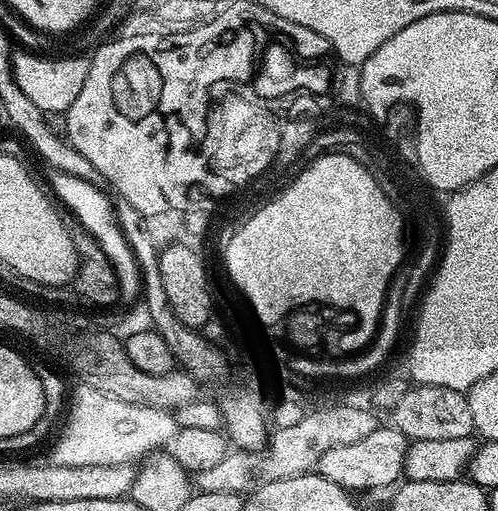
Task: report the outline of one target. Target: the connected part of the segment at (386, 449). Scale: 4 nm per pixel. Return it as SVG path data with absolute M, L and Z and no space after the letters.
M380 426L366 438L359 439L357 443L335 447L334 450L322 454L318 465L319 475L338 486L347 488L352 494L364 492L367 488L391 489L404 476L404 463L410 441L395 426L387 427Z

